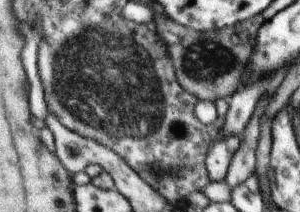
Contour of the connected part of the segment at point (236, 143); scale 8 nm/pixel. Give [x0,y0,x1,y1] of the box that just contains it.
[204,135,241,181]

